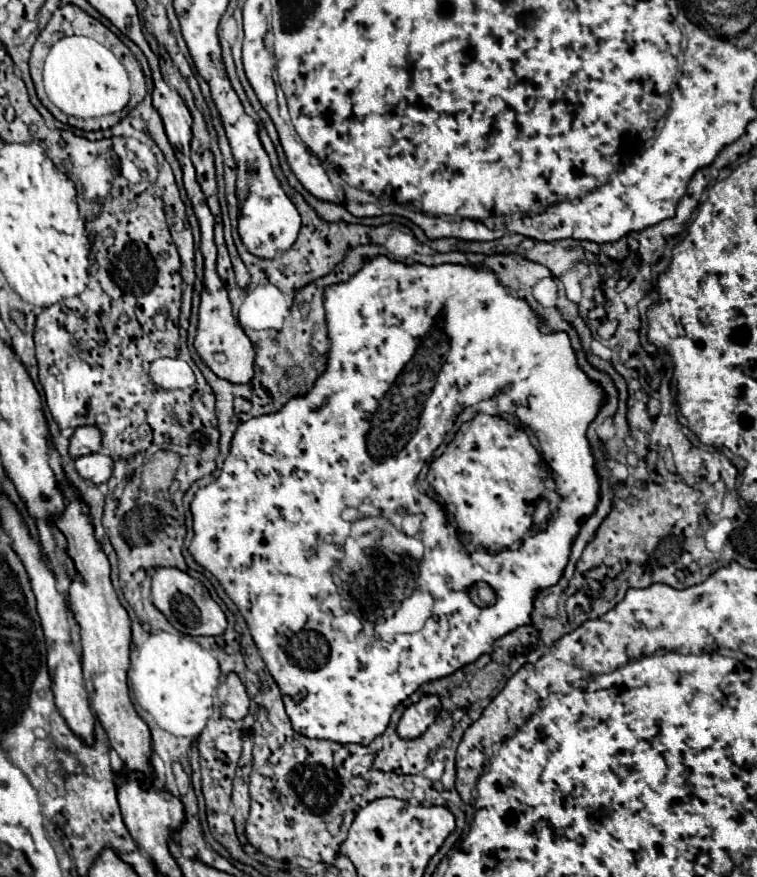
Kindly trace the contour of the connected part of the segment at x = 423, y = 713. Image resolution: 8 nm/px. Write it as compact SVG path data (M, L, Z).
M433 694L421 696L419 702L405 708L405 712L399 720L399 726L397 726L399 736L401 738L421 736L429 728L429 724L433 724L433 720L437 718L439 712L441 712L439 696L433 696Z

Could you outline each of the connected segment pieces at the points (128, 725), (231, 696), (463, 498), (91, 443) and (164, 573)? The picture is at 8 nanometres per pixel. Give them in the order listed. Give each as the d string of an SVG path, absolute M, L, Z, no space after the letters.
M61 480L59 482L59 490L63 492L63 496L69 500L65 510L57 516L51 518L51 522L63 532L63 536L67 538L67 556L73 560L73 566L77 570L77 574L81 576L79 580L71 580L69 586L69 594L67 594L67 602L71 612L75 614L75 620L81 628L81 646L83 646L83 678L87 684L87 692L89 692L89 700L91 700L91 708L97 714L99 722L103 724L109 744L111 748L117 750L117 754L121 756L123 764L127 770L135 770L141 772L145 776L145 784L151 782L153 778L153 768L149 766L149 756L151 756L151 734L147 724L139 718L131 698L129 698L129 688L127 688L127 668L129 668L129 646L131 646L131 620L127 616L127 610L121 606L117 592L111 584L111 568L109 568L109 560L105 556L105 552L101 550L99 542L95 540L93 532L93 520L91 520L91 512L89 506L81 500L81 494L77 492L77 488L73 484L69 484L69 480Z
M229 674L227 676L227 688L229 688L229 694L227 694L227 700L225 704L221 706L221 714L229 720L243 720L247 714L249 714L249 704L251 704L251 698L247 694L247 688L245 684L239 680L237 674Z
M477 414L473 422L463 424L459 428L459 438L455 438L455 442L451 442L451 446L445 448L445 452L435 458L435 462L431 462L431 488L443 498L445 506L447 502L451 502L451 516L455 518L459 530L467 530L467 538L475 538L475 542L483 542L483 546L487 546L487 550L499 550L499 546L511 546L513 542L521 540L521 536L527 530L535 530L535 526L543 526L543 518L547 518L549 514L549 506L547 500L543 500L543 484L541 478L545 476L545 466L543 466L543 474L539 474L539 466L543 466L539 454L535 454L535 448L531 446L531 442L527 442L527 434L523 434L523 430L515 430L515 426L511 426L509 422L503 422L503 418L499 416L485 416L485 414Z
M81 426L71 436L69 454L73 458L79 458L79 456L85 456L85 454L99 452L99 448L101 448L101 432L99 432L99 428L97 426Z
M159 568L153 576L151 588L153 604L165 614L169 624L189 636L221 636L225 632L227 620L219 604L211 598L209 590L189 574L177 568Z

